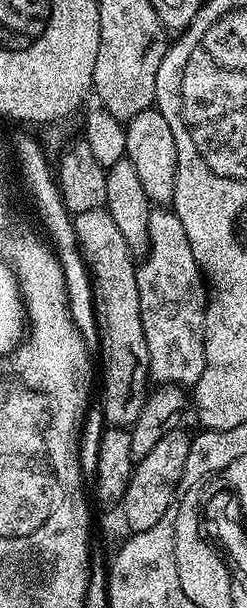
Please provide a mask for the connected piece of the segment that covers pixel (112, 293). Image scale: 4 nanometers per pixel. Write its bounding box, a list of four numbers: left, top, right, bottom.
[75,207,149,428]

